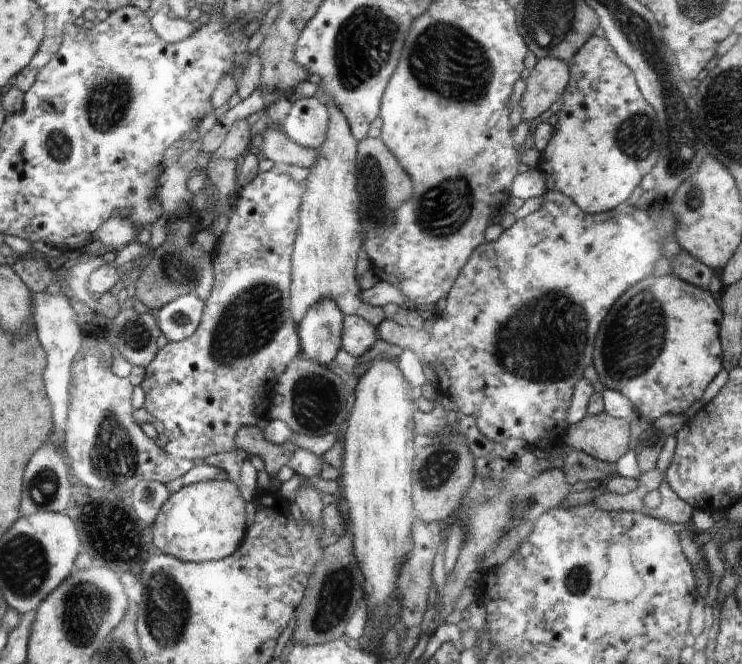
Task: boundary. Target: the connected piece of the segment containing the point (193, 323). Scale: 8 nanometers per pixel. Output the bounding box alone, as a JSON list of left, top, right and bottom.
[154,292,206,341]

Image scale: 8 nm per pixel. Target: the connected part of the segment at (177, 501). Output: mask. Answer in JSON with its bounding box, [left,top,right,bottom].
[154,479,246,562]

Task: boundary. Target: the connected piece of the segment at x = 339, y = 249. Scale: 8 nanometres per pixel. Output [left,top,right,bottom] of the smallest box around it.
[292,90,386,326]

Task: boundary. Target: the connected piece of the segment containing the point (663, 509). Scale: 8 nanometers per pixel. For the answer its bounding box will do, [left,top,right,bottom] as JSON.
[643,478,694,527]

